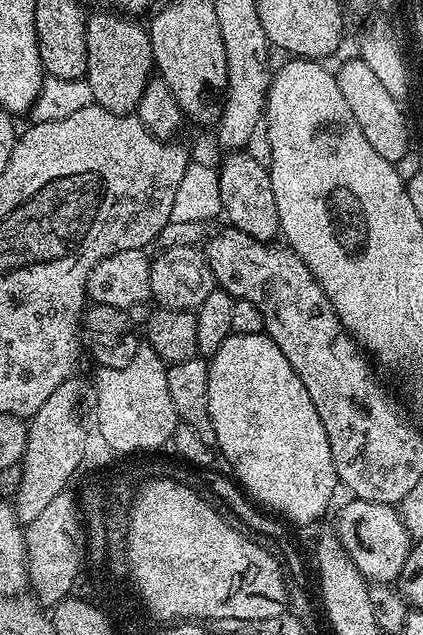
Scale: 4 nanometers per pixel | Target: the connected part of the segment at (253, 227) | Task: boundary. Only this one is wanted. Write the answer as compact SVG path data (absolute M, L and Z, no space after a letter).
M246 150L232 151L217 170L220 183L222 214L234 230L245 233L261 243L269 243L280 234L277 197L273 197L273 181L270 170L264 164L253 161Z

